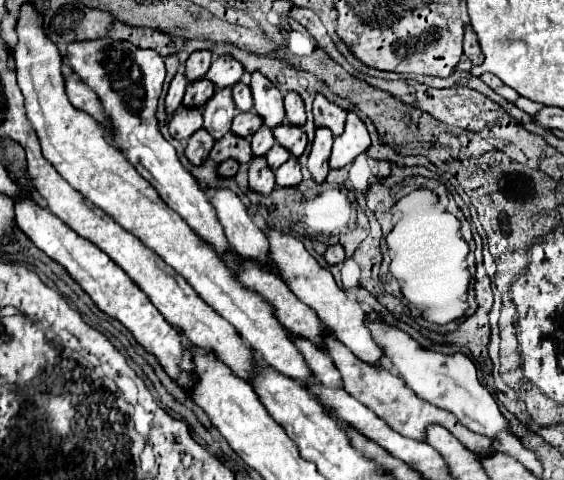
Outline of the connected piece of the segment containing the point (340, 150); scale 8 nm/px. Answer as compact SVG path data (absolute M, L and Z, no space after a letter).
M349 110L347 112L347 122L345 122L345 132L341 136L335 138L333 144L333 152L331 152L331 168L341 168L351 164L361 152L365 152L369 148L371 140L369 140L369 132L363 124L363 120Z

